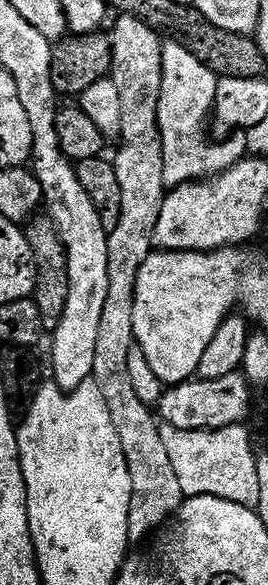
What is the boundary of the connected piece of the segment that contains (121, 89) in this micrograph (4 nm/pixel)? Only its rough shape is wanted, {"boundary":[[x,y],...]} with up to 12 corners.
{"boundary":[[110,30],[120,214],[91,380],[130,471],[128,540],[186,498],[127,356],[138,271],[166,194],[163,50]]}

